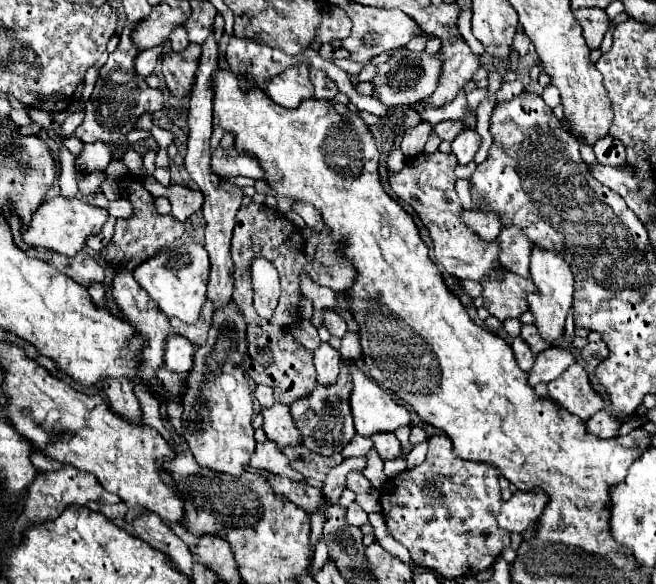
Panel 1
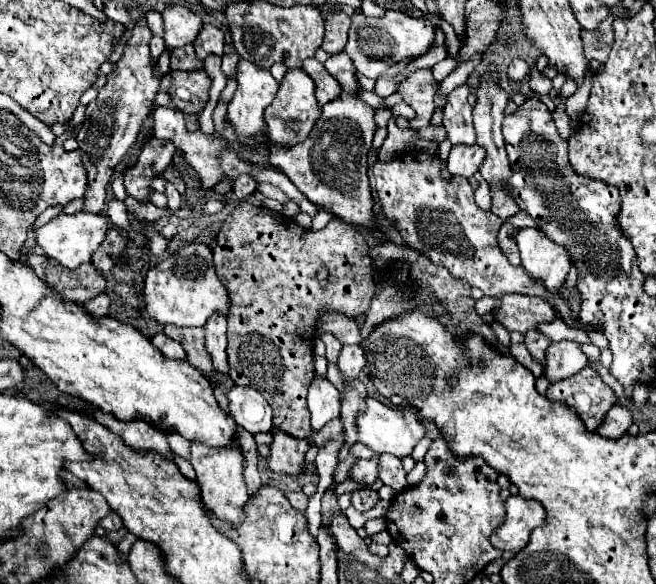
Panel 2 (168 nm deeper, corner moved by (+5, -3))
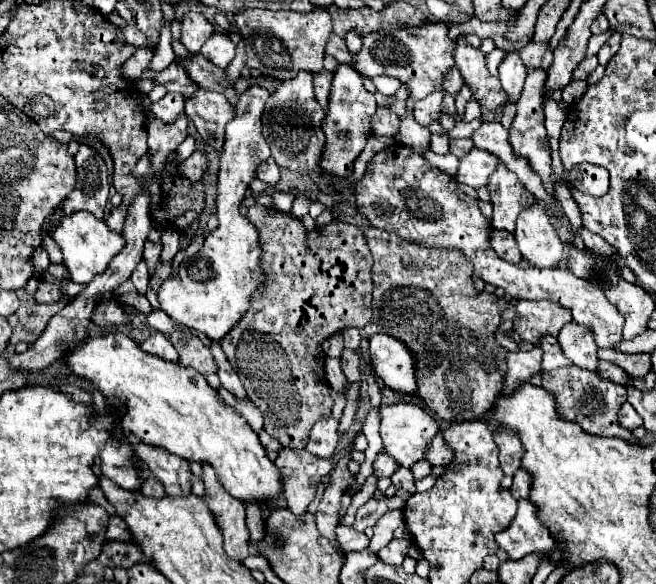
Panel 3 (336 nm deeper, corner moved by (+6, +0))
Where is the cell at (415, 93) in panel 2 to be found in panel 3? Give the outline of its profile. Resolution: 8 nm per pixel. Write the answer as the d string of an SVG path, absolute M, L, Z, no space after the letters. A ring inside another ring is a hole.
M432 92L426 98L422 98L420 102L414 104L414 120L422 126L428 126L430 122L440 118L440 102L444 98L444 92Z

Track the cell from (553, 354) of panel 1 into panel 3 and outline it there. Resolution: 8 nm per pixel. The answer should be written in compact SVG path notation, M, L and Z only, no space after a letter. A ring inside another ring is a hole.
M570 322L564 326L558 334L558 344L564 352L564 356L576 364L578 368L596 370L596 342L592 338L592 332L588 332L584 326L578 326Z

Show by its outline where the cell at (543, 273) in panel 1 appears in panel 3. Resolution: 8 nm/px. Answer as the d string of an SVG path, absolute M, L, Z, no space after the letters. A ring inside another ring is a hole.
M532 204L522 210L516 220L514 240L522 258L532 268L558 268L564 256L564 244L550 224L544 208Z

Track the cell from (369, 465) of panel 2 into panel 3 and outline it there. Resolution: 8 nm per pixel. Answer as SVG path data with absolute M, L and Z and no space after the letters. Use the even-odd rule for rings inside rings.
M380 452L372 466L374 466L374 476L382 478L382 476L392 476L394 470L398 468L398 462L394 462L386 452Z

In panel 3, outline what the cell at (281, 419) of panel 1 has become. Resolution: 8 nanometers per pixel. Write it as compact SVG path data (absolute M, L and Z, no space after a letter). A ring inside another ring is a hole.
M282 448L274 462L280 470L280 478L284 484L284 496L288 500L288 508L294 514L306 512L308 504L314 500L316 484L322 476L330 472L334 460L316 458L308 454L308 450L288 450Z

